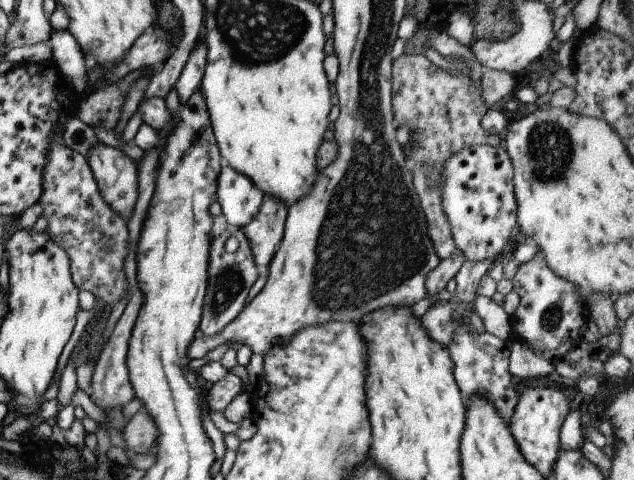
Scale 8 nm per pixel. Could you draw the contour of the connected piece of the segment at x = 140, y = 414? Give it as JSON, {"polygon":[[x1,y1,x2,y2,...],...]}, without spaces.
{"polygon":[[144,410,138,411,131,417,122,435,129,450,138,454,149,453,155,448,157,440,154,418,150,418]]}

